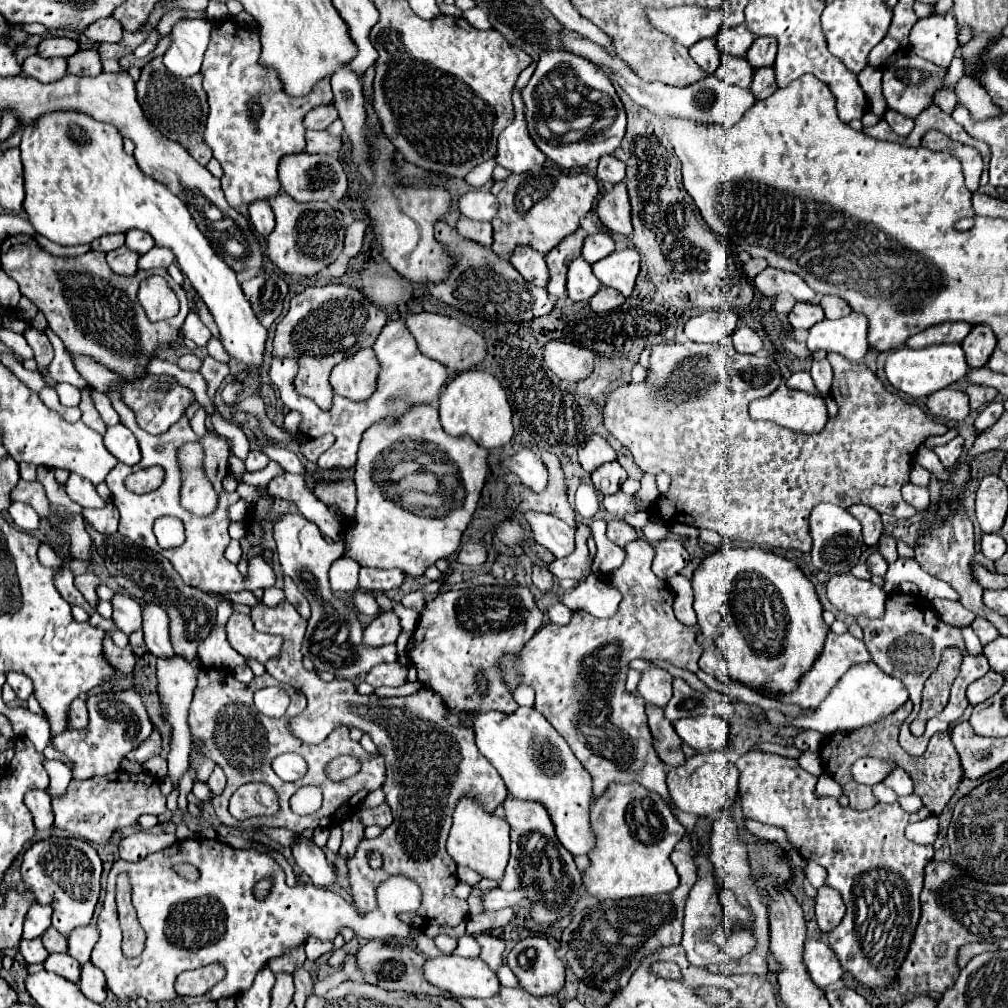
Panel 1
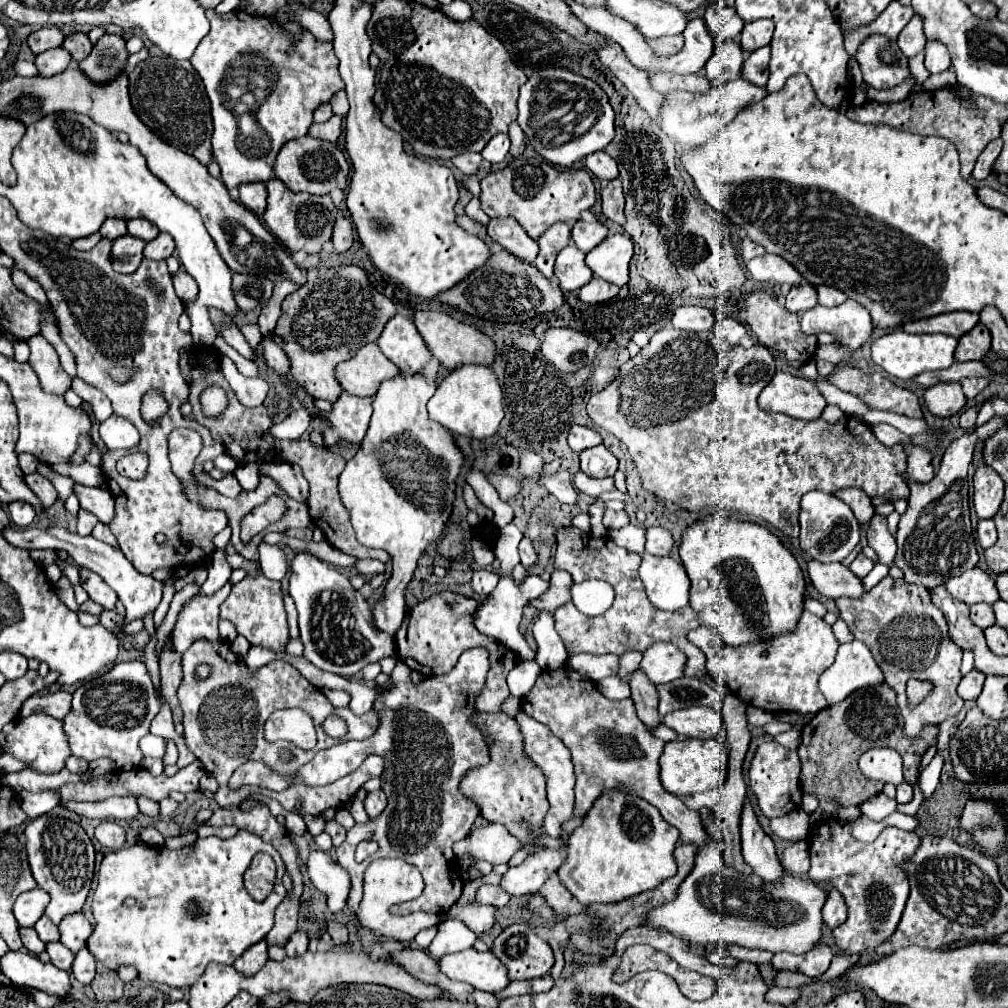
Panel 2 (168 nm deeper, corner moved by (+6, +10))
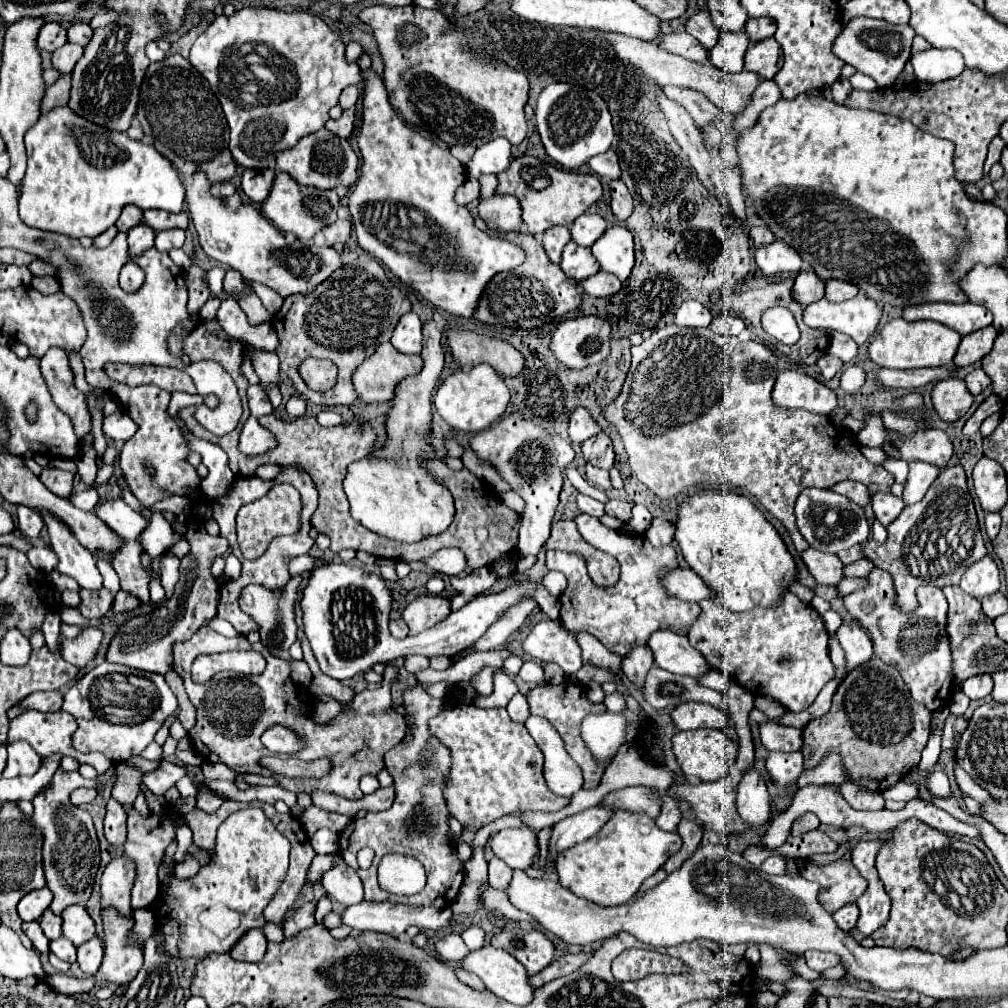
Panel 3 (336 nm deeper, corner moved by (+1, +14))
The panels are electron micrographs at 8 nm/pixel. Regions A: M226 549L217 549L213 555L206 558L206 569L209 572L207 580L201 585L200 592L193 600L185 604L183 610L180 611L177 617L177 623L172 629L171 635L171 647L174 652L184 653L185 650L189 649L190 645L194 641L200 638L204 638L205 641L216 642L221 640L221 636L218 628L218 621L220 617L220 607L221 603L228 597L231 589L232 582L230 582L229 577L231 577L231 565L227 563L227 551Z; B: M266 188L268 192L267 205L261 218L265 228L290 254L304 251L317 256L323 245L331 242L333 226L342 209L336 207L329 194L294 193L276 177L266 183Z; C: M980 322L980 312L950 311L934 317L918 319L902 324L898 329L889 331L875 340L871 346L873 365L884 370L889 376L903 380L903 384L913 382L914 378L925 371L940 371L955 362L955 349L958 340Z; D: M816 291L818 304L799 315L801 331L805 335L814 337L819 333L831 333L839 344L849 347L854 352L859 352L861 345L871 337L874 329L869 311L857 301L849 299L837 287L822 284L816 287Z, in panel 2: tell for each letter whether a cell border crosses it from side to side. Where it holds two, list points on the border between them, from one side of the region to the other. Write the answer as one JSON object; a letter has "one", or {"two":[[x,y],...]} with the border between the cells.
{"A":{"two":[[229,582],[227,581],[210,595],[199,593]]},"B":"one","C":{"two":[[901,327],[909,333],[943,332],[958,339]]},"D":{"two":[[848,298],[835,306],[818,304]]}}

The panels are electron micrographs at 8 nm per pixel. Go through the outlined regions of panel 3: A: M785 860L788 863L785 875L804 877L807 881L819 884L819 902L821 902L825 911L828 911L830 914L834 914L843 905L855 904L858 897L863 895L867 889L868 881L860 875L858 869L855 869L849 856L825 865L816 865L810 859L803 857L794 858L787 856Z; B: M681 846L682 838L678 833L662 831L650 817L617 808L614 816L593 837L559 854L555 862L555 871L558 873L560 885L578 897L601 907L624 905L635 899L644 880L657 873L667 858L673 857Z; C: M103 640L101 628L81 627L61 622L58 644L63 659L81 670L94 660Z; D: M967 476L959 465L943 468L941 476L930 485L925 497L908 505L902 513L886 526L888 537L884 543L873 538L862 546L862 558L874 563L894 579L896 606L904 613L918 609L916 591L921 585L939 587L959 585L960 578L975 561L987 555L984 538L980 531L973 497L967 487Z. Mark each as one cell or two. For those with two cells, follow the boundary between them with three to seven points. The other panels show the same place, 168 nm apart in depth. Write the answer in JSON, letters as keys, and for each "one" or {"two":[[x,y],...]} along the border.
{"A":"one","B":"one","C":{"two":[[82,627],[77,635],[67,637],[61,644]]},"D":"one"}

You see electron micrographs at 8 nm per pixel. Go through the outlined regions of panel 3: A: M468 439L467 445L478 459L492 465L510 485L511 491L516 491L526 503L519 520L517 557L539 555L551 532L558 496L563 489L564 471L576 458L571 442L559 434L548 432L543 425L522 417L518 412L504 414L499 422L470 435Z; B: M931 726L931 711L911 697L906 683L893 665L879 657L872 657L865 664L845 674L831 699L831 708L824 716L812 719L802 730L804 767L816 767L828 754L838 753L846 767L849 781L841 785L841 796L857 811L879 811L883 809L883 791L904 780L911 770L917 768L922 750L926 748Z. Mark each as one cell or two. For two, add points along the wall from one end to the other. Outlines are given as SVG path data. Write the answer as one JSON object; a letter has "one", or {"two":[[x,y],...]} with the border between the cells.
{"A":"one","B":{"two":[[849,781],[869,788],[872,791],[877,790],[882,794]]}}

